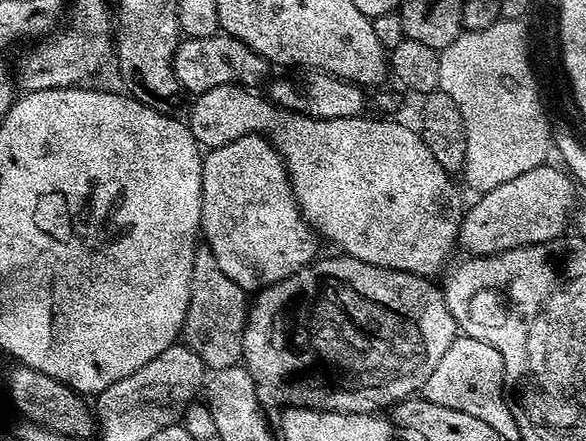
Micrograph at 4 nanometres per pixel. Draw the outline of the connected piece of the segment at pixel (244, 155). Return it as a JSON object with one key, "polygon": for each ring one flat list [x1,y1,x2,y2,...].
{"polygon":[[259,133,242,135,242,139,234,139,234,143,207,150,203,158,200,244,206,255,216,264,218,271,230,275,238,287,253,295,291,277,309,260,310,237,302,228,289,197,292,180,288,177,288,167,271,140]]}

